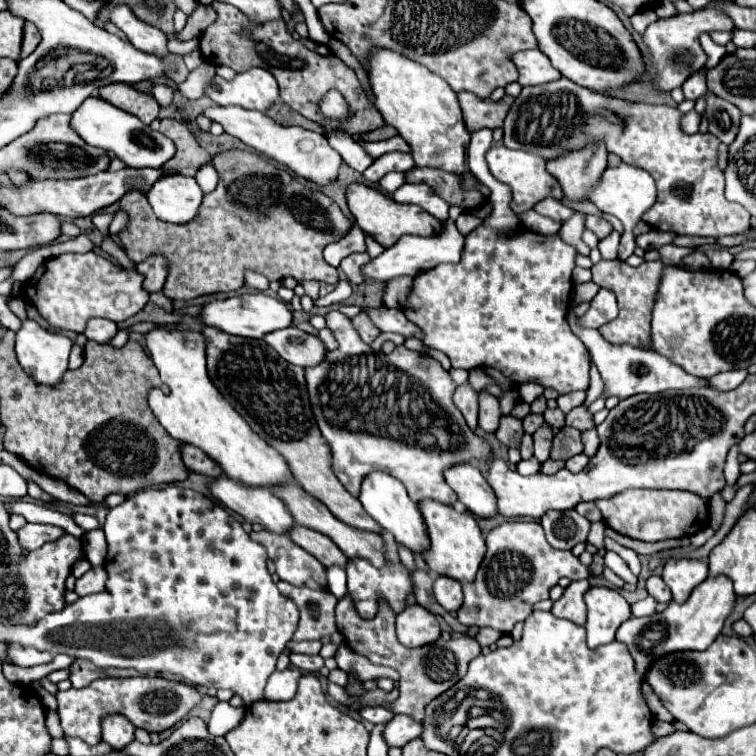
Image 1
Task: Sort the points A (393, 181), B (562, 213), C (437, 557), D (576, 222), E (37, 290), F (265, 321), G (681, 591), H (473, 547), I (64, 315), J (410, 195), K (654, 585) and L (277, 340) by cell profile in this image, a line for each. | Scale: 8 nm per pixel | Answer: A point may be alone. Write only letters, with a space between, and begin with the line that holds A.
A
B
C H
D
E I
F
G
J
K
L

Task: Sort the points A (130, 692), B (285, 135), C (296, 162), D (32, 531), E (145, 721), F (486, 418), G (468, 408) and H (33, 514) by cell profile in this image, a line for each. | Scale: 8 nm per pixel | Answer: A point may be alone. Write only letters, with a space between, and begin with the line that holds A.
A E
B C
D
F
G
H

